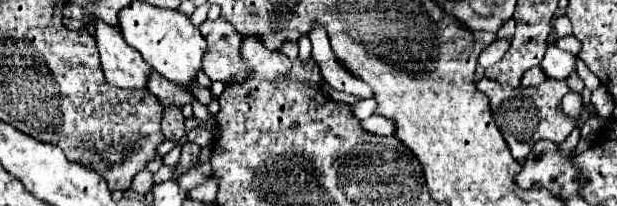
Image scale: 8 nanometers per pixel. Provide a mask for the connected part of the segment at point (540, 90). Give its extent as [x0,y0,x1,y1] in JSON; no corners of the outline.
[477,77,575,161]

